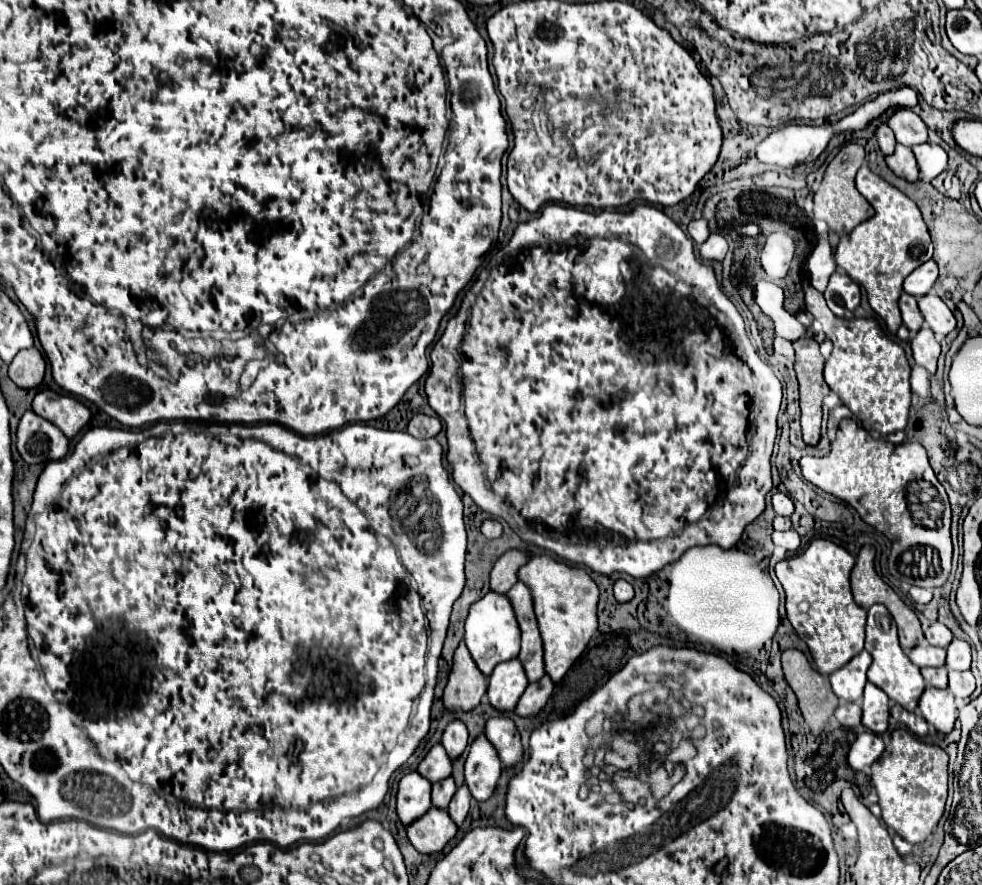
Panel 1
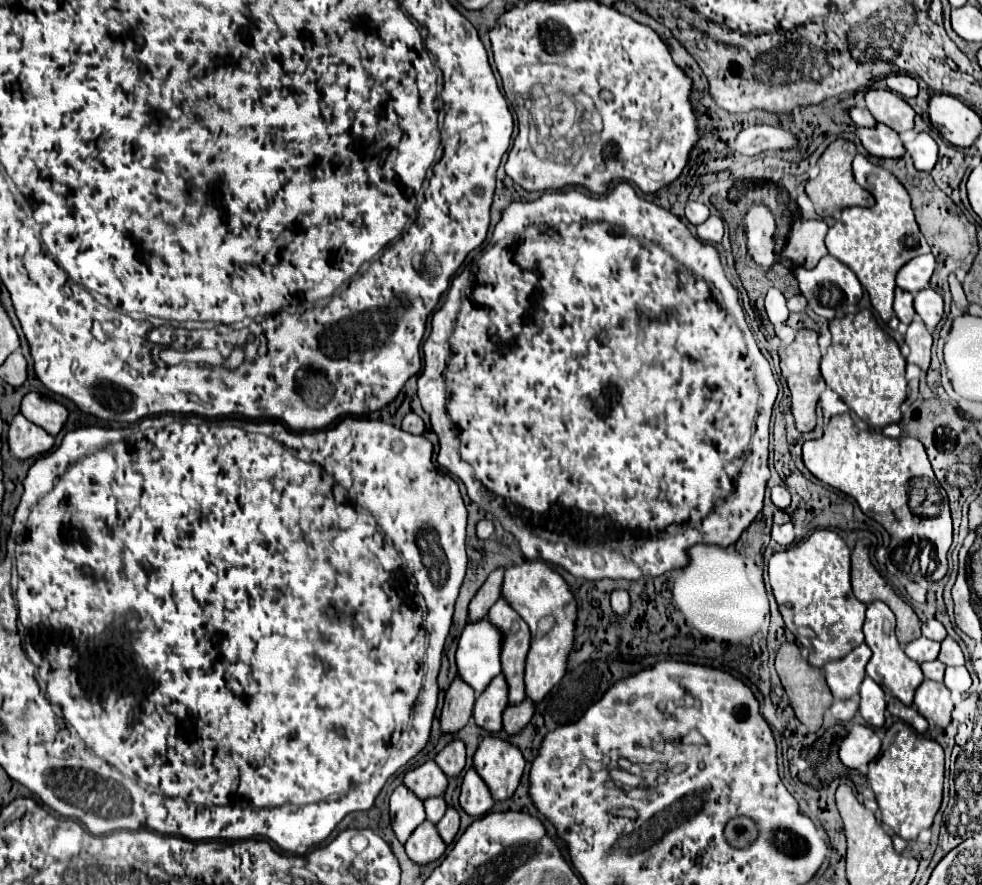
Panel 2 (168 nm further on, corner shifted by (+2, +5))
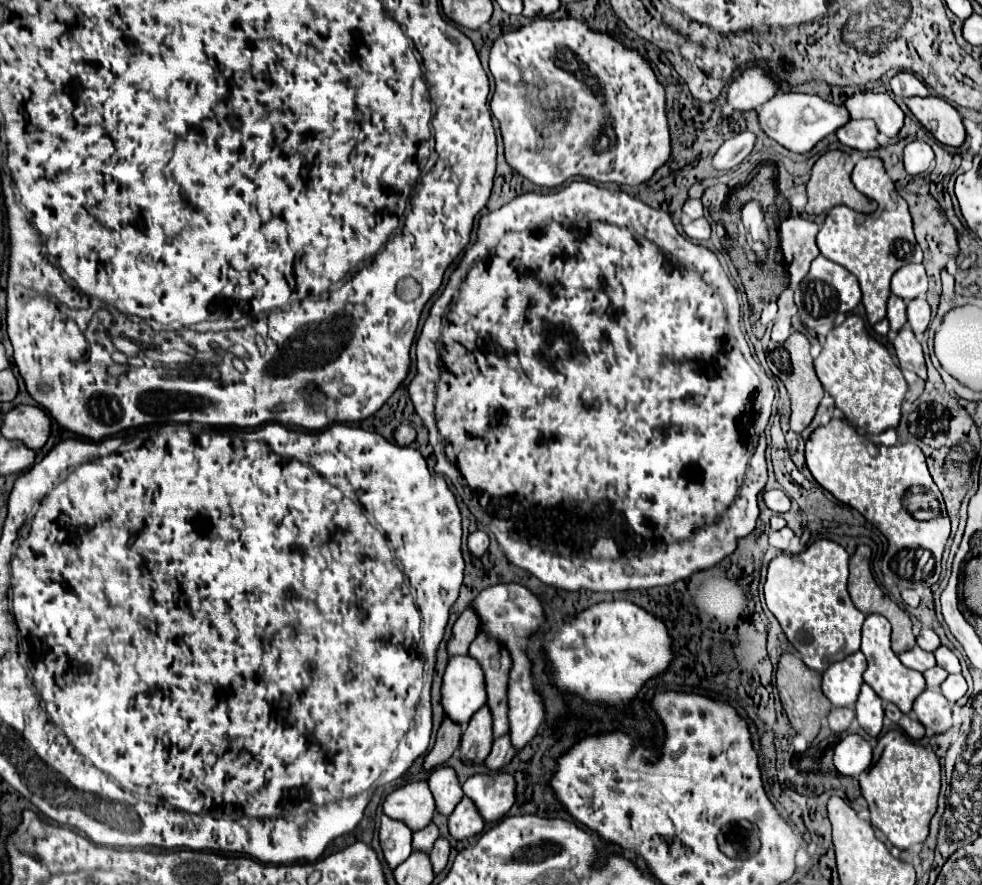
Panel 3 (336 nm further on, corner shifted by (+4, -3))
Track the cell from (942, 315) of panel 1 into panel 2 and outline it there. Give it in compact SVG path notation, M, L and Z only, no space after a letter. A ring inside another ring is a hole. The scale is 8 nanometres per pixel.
M925 288L915 294L915 312L921 316L929 330L935 330L943 320L943 298L935 290Z

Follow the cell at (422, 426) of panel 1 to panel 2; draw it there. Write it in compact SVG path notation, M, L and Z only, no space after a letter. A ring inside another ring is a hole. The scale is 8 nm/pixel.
M413 412L403 418L403 426L401 428L405 432L409 432L409 434L425 434L425 422L417 414L413 414Z

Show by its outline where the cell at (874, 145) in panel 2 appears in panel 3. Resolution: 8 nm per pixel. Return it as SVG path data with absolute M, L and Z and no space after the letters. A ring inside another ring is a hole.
M849 120L835 134L837 134L841 144L845 144L853 150L867 152L867 150L875 150L879 146L877 140L875 140L875 136L879 132L877 132L877 126L871 120Z

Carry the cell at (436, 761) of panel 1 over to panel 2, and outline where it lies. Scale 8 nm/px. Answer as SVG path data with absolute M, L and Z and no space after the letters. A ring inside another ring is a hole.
M427 760L425 764L409 770L405 774L403 782L421 800L425 800L429 796L439 796L447 788L447 776L445 776L445 772L441 772L441 768L437 768L435 760Z

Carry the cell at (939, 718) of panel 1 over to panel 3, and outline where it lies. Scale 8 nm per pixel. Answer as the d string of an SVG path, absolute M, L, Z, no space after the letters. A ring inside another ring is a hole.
M933 690L921 692L913 704L913 712L915 712L917 720L925 728L931 728L935 734L947 732L953 724L951 722L951 706L941 692L933 692Z

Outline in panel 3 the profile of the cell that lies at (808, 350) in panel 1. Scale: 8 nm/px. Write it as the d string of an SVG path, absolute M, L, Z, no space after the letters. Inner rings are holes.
M789 336L781 344L781 350L779 350L779 346L769 348L767 358L773 362L773 374L777 378L781 378L781 382L785 384L785 388L791 396L791 430L801 432L813 420L815 410L825 394L823 386L813 370L813 358L809 354L809 340L805 336Z

